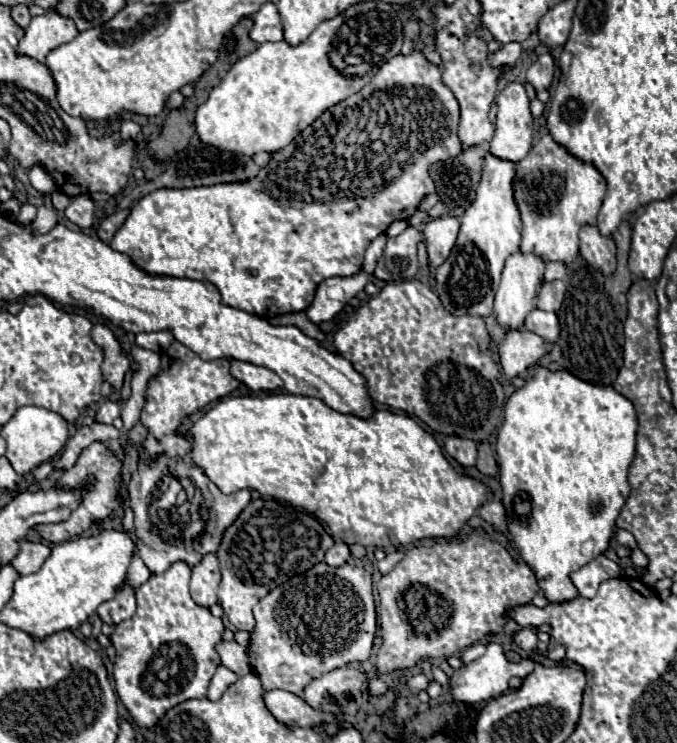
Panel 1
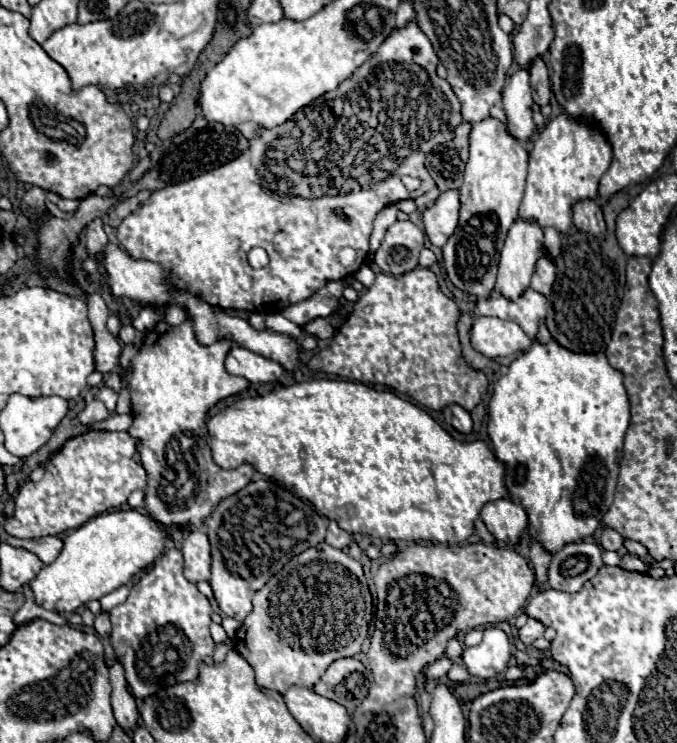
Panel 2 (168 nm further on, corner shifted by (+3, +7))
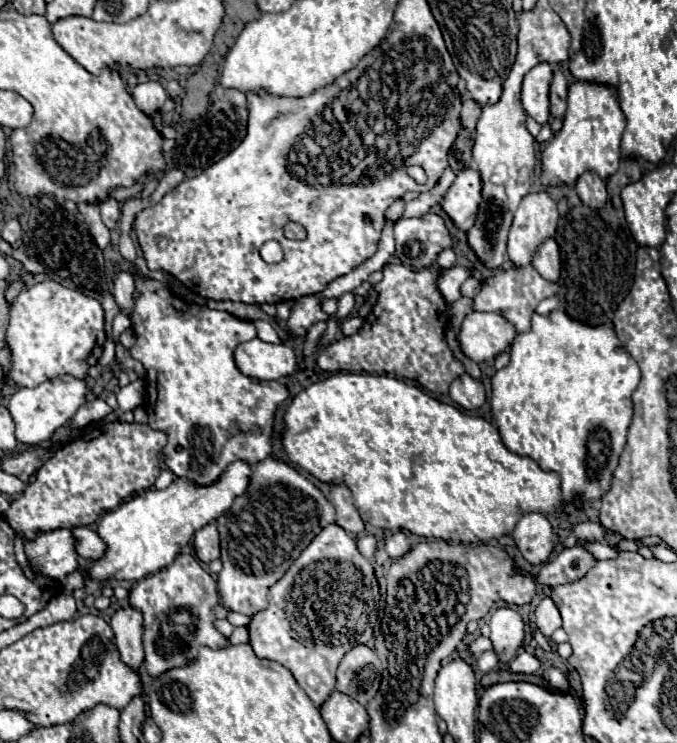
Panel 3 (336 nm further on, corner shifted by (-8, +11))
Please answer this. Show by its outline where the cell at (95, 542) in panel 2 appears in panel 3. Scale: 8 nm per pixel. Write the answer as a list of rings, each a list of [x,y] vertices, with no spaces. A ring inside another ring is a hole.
[[[247,461],[231,463],[215,483],[199,487],[187,477],[175,477],[167,489],[147,489],[141,495],[121,503],[117,509],[107,511],[97,527],[97,533],[107,543],[107,553],[103,559],[95,561],[87,571],[93,579],[143,579],[151,575],[177,557],[181,547],[189,543],[193,533],[207,523],[213,523],[223,511],[227,511],[235,497],[243,495],[249,487],[251,465]]]

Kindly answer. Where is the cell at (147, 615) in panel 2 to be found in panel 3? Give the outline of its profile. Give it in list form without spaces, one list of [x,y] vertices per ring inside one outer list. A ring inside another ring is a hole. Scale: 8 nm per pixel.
[[[179,553],[171,565],[141,579],[133,587],[129,603],[141,609],[145,615],[145,667],[151,677],[157,677],[173,667],[185,665],[189,659],[195,659],[201,645],[209,645],[211,649],[227,645],[227,639],[213,627],[213,607],[219,603],[217,581],[193,555]]]

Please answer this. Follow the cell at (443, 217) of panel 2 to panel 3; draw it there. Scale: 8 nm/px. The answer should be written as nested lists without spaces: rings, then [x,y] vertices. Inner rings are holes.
[[[467,167],[457,173],[453,185],[445,193],[443,209],[459,229],[469,231],[475,223],[479,203],[481,203],[481,175],[477,169]]]

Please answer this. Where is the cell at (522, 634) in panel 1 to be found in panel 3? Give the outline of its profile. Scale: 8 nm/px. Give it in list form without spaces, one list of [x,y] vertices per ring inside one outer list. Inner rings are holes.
[[[543,597],[541,603],[537,605],[537,609],[535,609],[535,625],[545,637],[551,637],[553,631],[561,627],[561,615],[559,615],[559,609],[555,607],[551,597]]]

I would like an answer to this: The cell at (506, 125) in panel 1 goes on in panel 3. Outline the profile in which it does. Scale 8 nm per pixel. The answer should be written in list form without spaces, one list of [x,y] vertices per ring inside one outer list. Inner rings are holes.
[[[549,63],[535,65],[523,81],[521,103],[529,117],[537,123],[547,123],[549,119],[549,85],[553,79],[553,69]]]

